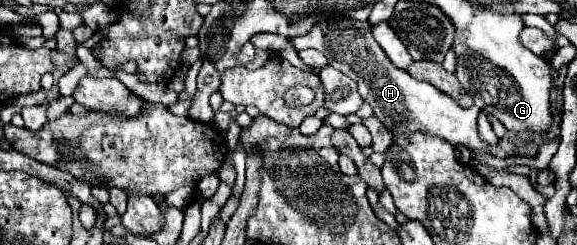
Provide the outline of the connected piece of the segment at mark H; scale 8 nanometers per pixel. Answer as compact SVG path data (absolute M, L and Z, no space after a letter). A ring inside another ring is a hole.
M354 19L318 23L314 29L310 29L306 37L290 39L290 45L296 51L310 49L310 47L322 51L334 69L354 79L358 85L358 93L374 109L374 115L382 121L382 125L394 133L394 137L420 131L426 135L438 135L454 147L464 145L470 151L490 153L490 147L480 139L478 127L476 127L476 117L480 109L460 107L446 93L438 91L430 83L414 79L412 75L408 75L406 71L390 63L382 47L378 47L376 39L370 35L370 23L360 23Z

